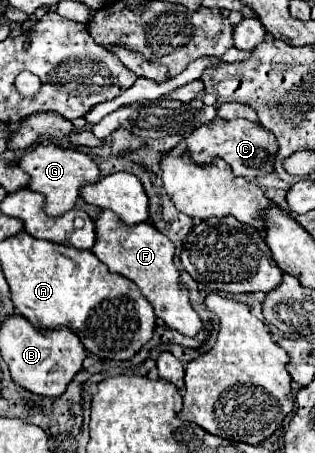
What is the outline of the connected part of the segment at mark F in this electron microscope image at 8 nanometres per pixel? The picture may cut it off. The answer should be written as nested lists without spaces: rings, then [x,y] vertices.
[[[104,209],[100,213],[100,217],[96,219],[96,243],[92,247],[92,253],[102,263],[106,263],[106,267],[110,271],[120,273],[120,275],[128,277],[130,281],[134,281],[138,285],[138,289],[142,291],[142,295],[152,303],[156,317],[162,319],[170,329],[176,329],[176,331],[180,331],[182,335],[188,335],[188,337],[194,337],[202,329],[202,321],[188,301],[188,291],[180,285],[180,273],[178,273],[178,269],[172,261],[174,259],[174,245],[166,235],[160,235],[160,231],[156,231],[156,227],[152,227],[152,223],[144,221],[144,223],[136,223],[136,225],[130,227],[130,225],[122,223],[112,211]]]

